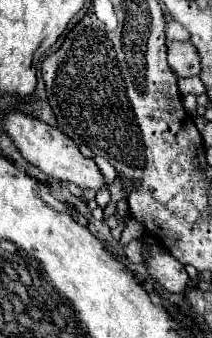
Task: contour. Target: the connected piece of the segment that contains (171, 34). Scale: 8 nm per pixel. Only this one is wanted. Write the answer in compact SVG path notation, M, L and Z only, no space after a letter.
M176 20L166 22L166 40L168 42L186 42L188 38L190 38L188 32Z

